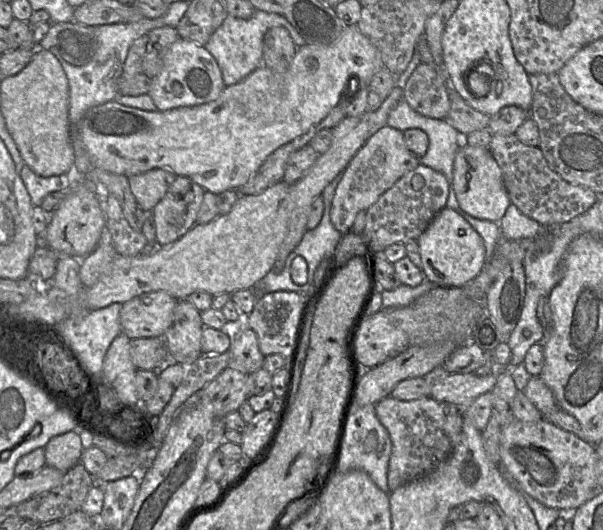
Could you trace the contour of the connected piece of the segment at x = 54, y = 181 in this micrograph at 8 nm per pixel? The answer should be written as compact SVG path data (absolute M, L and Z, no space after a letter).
M27 165L19 173L34 207L40 207L43 198L51 192L66 192L74 182L72 173L42 177L35 174Z

